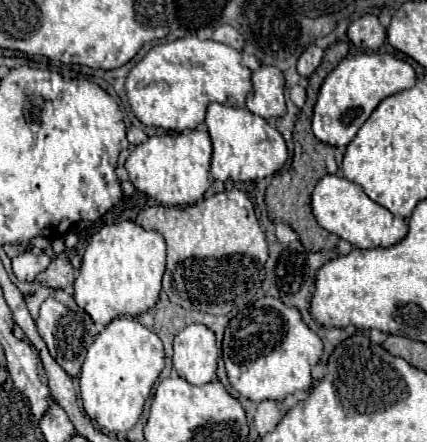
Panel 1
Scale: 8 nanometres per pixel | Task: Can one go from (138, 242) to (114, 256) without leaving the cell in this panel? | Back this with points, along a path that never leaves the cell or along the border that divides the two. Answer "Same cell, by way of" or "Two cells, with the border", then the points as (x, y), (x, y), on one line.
Same cell, by way of (122, 254)

